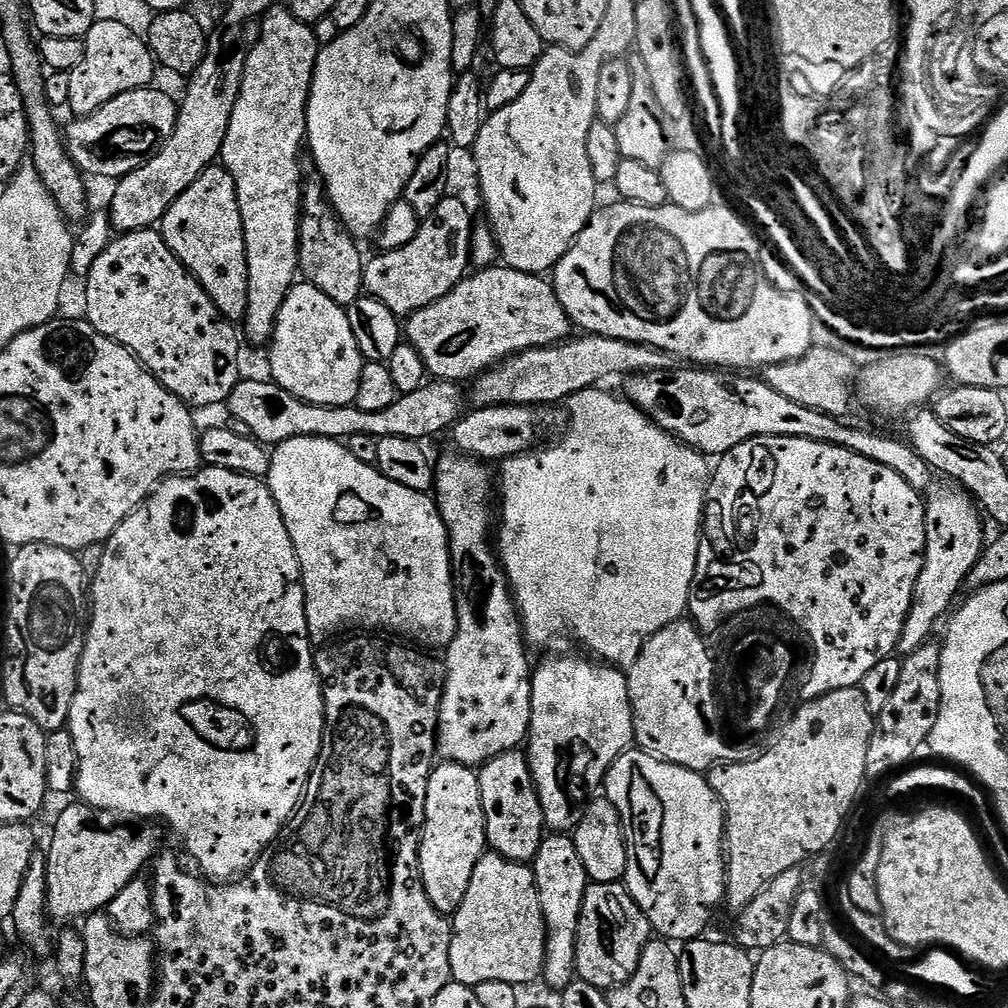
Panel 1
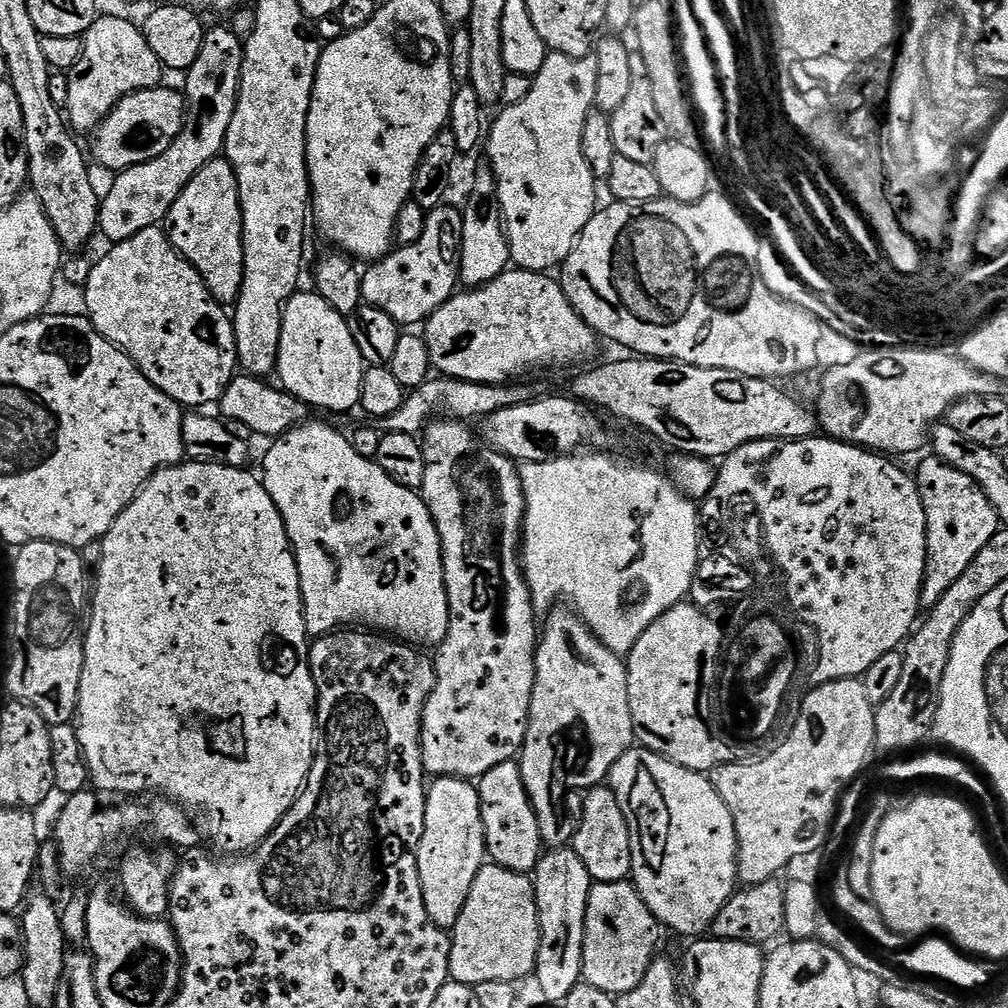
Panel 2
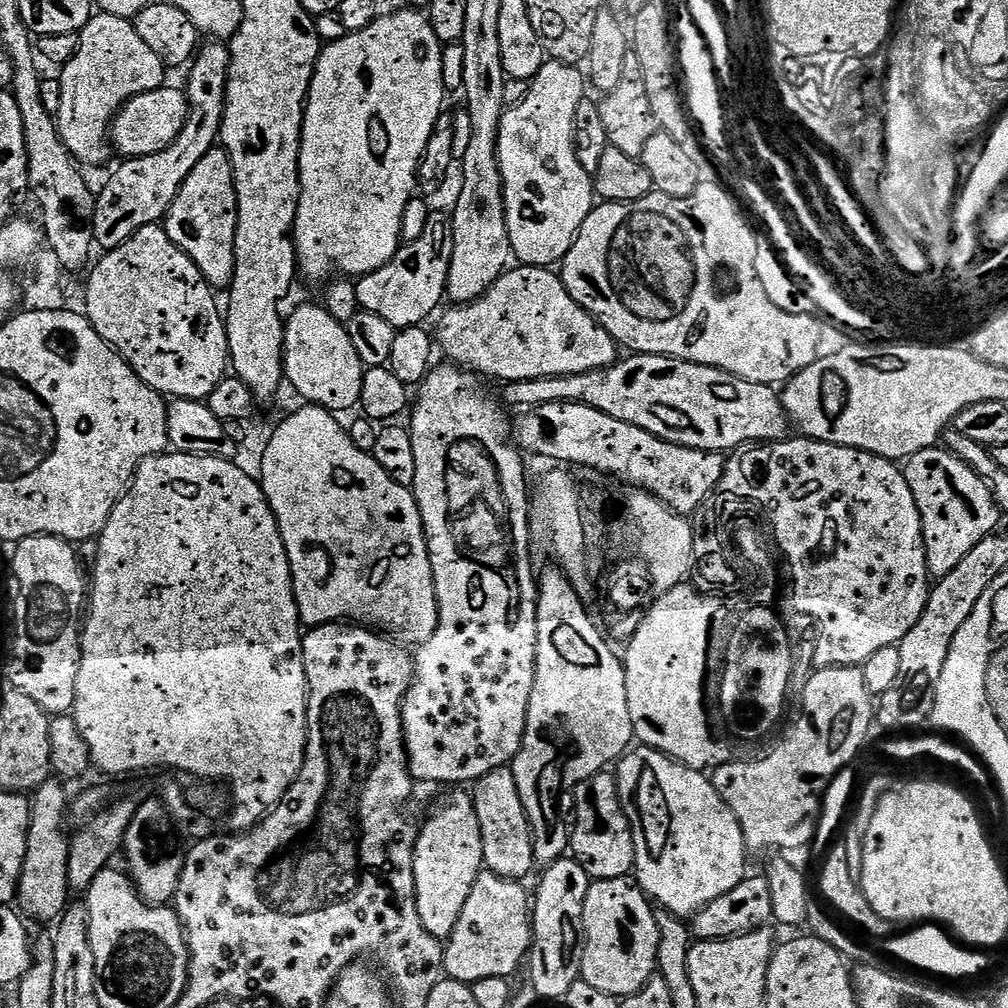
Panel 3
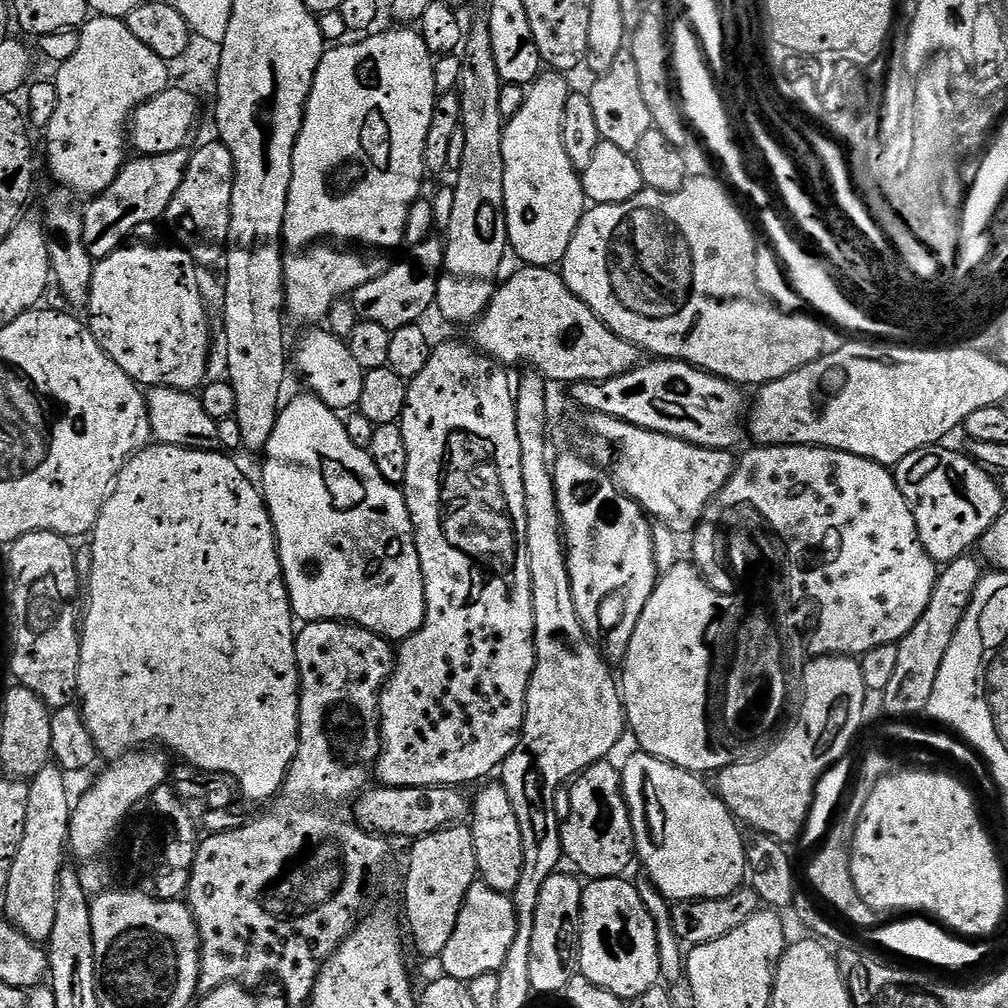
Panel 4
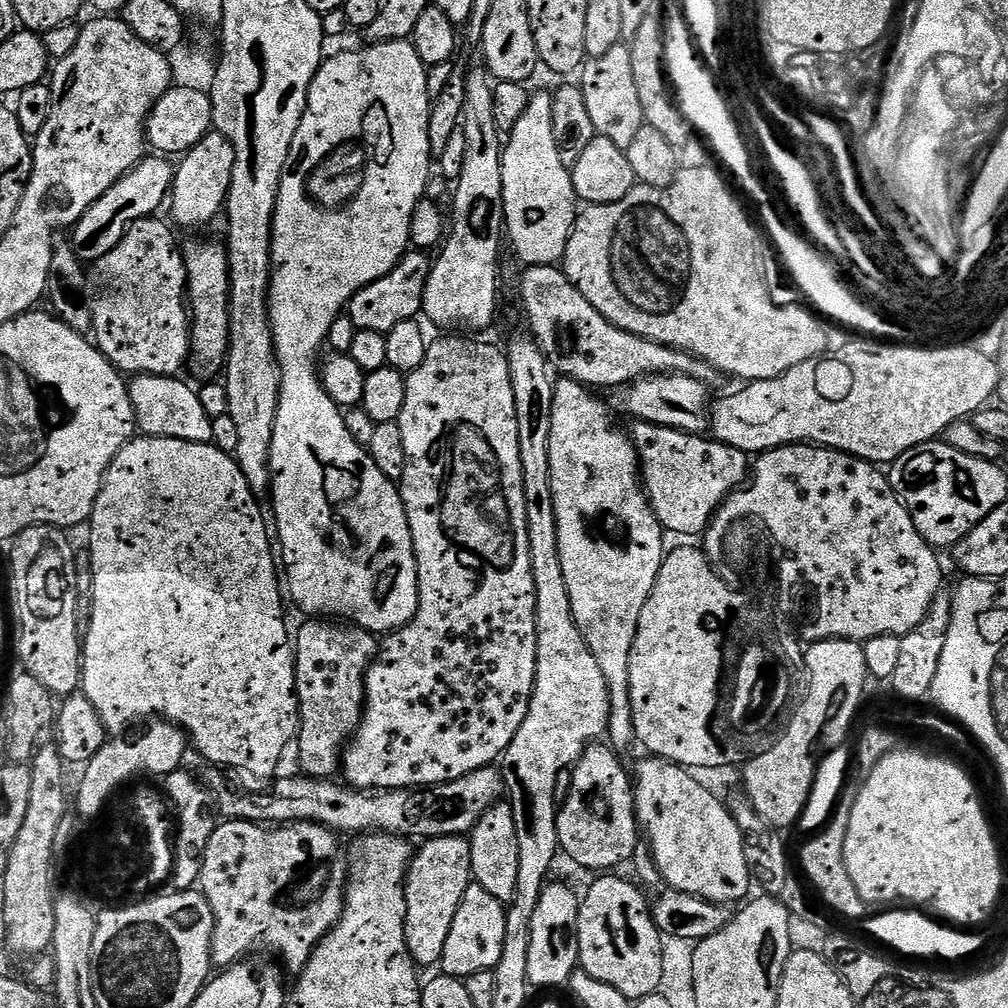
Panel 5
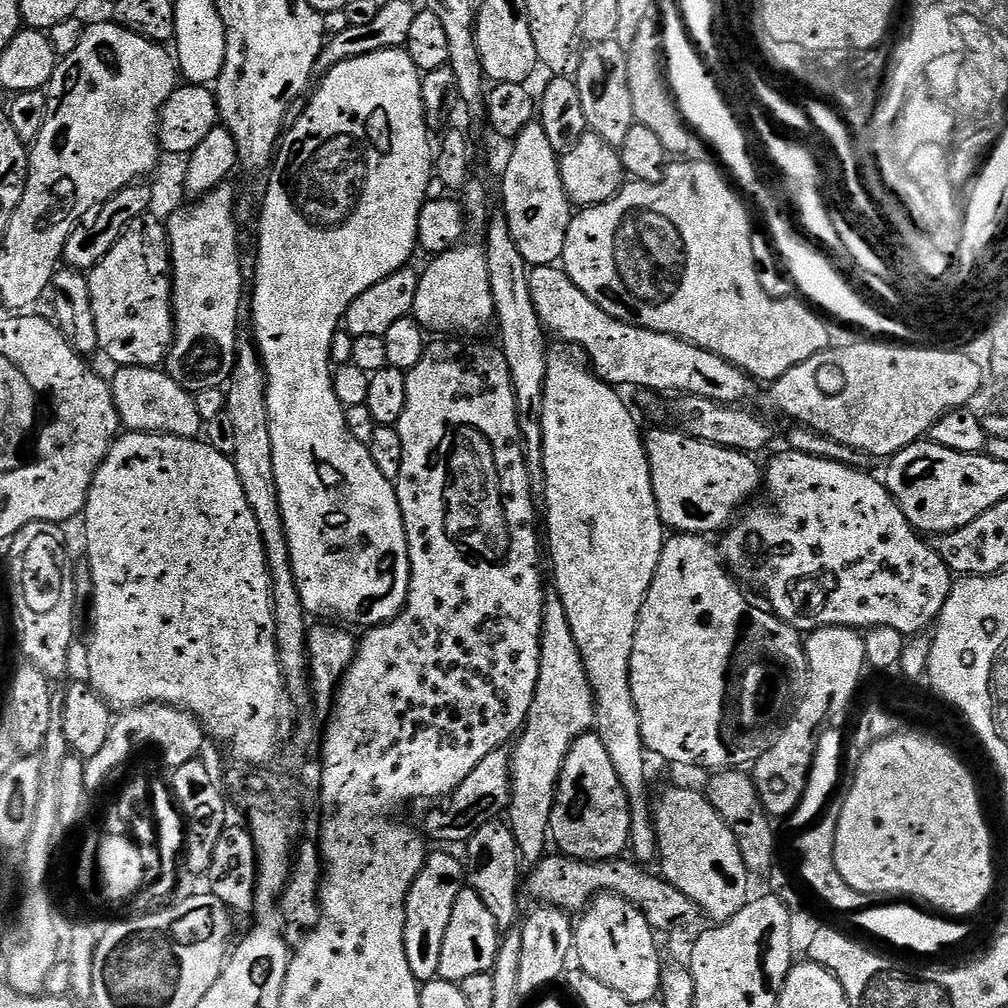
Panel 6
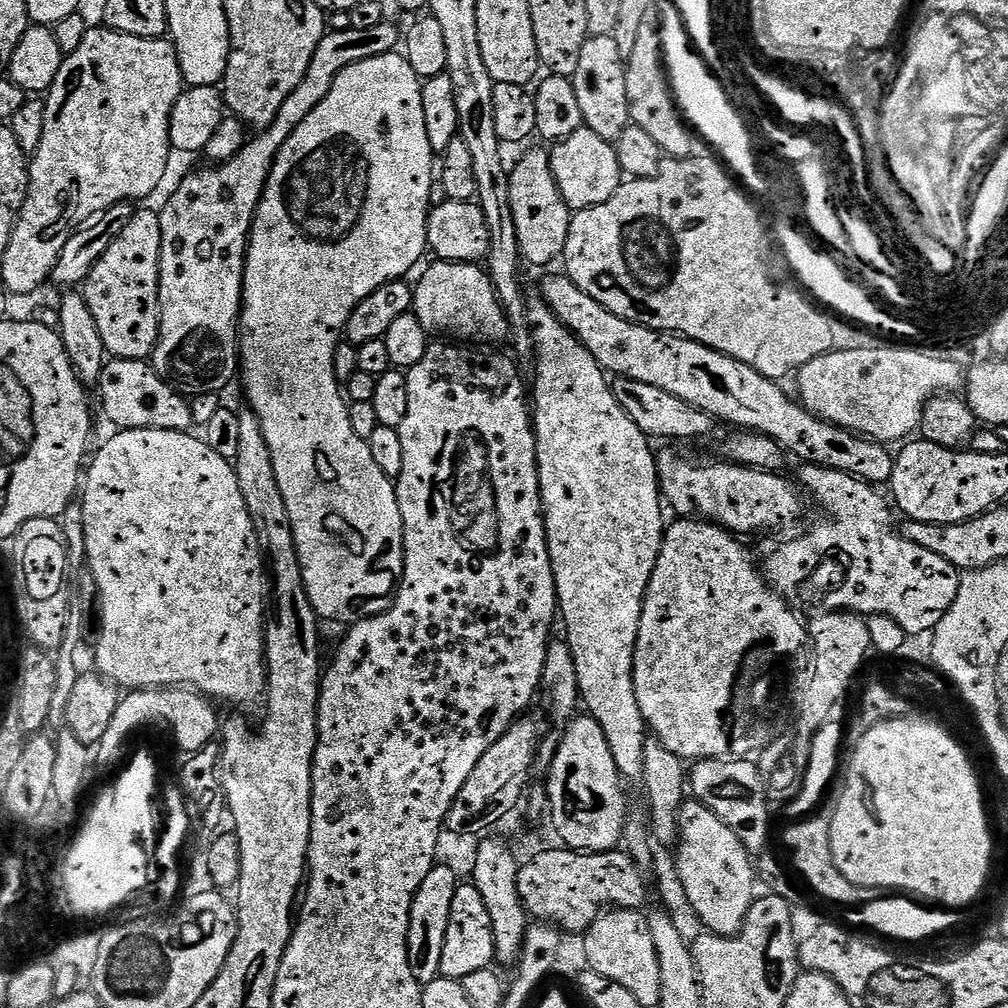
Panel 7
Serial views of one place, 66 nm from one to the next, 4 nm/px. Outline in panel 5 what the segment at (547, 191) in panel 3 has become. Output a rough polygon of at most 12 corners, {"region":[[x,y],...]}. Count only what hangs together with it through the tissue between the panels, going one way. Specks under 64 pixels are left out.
{"region":[[531,97],[502,158],[521,265],[559,265],[578,215],[552,97]]}

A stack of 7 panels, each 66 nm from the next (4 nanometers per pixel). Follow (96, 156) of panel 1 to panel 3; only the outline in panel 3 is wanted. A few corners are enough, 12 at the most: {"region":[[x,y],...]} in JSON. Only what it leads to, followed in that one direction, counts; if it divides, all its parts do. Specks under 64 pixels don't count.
{"region":[[165,86],[124,103],[110,143],[124,158],[180,137],[187,95]]}

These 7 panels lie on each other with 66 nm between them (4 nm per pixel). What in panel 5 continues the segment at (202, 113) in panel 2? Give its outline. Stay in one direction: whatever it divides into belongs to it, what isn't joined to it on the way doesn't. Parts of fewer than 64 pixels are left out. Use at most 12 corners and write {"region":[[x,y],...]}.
{"region":[[152,154],[114,182],[70,232],[84,262],[110,254],[172,191]]}

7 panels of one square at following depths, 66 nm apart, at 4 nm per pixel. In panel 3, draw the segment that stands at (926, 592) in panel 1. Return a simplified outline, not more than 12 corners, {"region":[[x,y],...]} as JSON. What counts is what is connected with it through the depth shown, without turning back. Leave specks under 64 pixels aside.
{"region":[[947,447],[902,471],[922,518],[929,577],[997,531],[1000,507]]}

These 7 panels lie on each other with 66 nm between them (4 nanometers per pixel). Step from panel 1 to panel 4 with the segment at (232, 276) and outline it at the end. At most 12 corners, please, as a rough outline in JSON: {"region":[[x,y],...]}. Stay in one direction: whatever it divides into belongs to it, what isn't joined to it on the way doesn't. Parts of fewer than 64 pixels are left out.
{"region":[[189,155],[166,221],[201,269],[225,259],[234,158]]}

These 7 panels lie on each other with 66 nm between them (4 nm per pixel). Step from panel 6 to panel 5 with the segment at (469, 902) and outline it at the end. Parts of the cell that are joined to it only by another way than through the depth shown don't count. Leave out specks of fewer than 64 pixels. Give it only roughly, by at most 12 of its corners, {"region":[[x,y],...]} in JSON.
{"region":[[473,882],[446,934],[439,967],[457,978],[493,971],[505,905]]}

